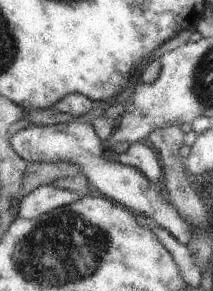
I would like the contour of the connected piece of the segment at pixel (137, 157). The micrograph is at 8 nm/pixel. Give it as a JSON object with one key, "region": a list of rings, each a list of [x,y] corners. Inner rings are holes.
{"region":[[[144,142],[130,143],[128,150],[124,153],[107,152],[107,154],[112,161],[137,168],[153,183],[157,183],[163,174],[163,166],[156,150],[146,146]]]}

